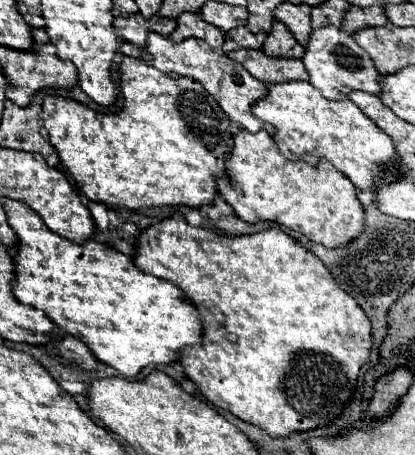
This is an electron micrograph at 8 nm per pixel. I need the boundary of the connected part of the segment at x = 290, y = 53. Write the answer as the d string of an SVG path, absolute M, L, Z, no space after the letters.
M278 20L272 22L272 28L268 32L262 50L268 56L288 56L288 58L300 58L300 52L304 52L304 48L298 44L294 34Z

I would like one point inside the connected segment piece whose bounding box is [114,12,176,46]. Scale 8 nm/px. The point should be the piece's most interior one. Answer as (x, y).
(133, 28)

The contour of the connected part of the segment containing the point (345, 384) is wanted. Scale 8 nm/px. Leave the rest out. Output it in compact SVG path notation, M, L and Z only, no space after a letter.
M176 212L170 218L160 220L156 226L144 228L136 240L136 254L132 256L134 266L164 278L172 284L176 284L182 294L192 302L192 304L202 304L202 342L194 344L194 346L184 346L180 350L178 362L184 368L184 374L196 384L196 388L200 390L200 394L212 402L214 406L220 406L228 412L232 412L234 416L242 418L244 422L256 424L262 430L266 430L270 436L286 436L294 430L310 430L316 426L324 426L328 424L350 400L352 390L356 386L356 378L358 378L358 370L368 362L368 352L372 346L372 330L370 330L370 320L368 316L362 312L362 308L356 304L356 300L352 300L352 296L348 296L338 284L336 280L332 280L330 272L324 268L322 260L316 258L312 252L308 252L304 246L300 246L292 236L288 236L286 232L282 232L278 226L254 232L254 234L244 234L244 236L228 236L228 234L220 234L214 228L200 228L200 226L190 226L184 218L182 212Z

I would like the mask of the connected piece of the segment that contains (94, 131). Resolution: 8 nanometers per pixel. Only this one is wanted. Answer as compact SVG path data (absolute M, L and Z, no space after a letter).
M124 56L120 62L120 90L124 108L114 114L96 112L82 102L52 94L42 100L42 120L48 140L82 194L118 210L180 204L200 208L210 204L216 196L214 176L224 176L224 158L232 150L230 118L226 112L196 80L174 78L174 74L164 74L132 56Z

